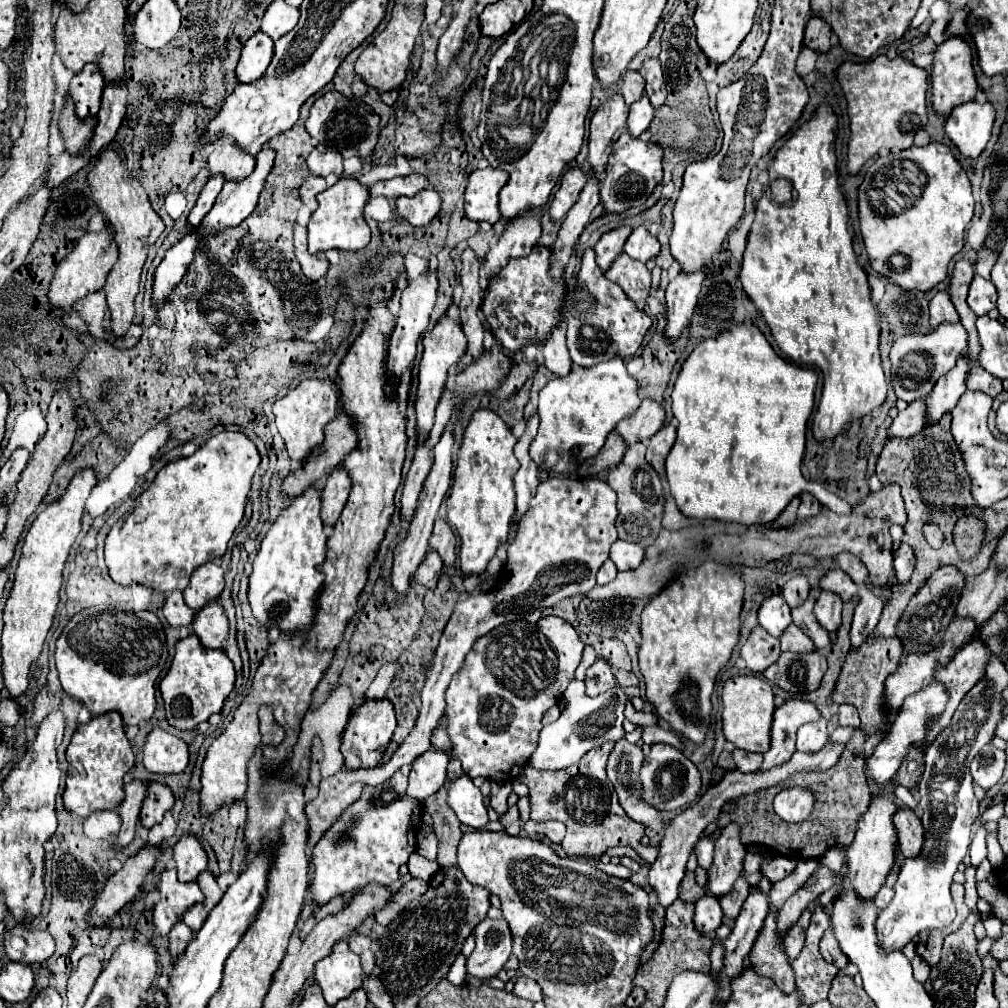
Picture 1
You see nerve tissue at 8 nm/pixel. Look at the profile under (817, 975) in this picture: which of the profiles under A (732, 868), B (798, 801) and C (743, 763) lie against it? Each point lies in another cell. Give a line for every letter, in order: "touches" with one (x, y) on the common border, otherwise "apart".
A: apart
B: apart
C: apart

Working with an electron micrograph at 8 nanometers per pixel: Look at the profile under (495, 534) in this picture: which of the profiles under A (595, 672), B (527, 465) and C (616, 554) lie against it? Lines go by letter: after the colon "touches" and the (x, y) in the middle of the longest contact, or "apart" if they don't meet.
A: apart
B: touches (513, 479)
C: apart

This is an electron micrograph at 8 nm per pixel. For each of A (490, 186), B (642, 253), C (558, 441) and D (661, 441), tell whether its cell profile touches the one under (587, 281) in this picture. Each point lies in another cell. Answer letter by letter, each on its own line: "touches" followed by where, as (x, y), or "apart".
A: apart
B: apart
C: touches (598, 362)
D: apart

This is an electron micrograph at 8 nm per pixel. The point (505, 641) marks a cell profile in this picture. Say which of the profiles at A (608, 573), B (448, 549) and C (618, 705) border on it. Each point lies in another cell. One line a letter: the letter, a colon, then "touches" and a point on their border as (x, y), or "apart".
A: apart
B: apart
C: touches (536, 745)

